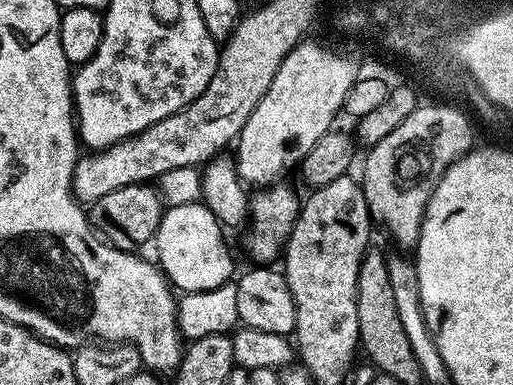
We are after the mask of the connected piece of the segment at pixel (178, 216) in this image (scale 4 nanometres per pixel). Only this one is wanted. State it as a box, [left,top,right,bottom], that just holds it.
[155,202,233,293]

